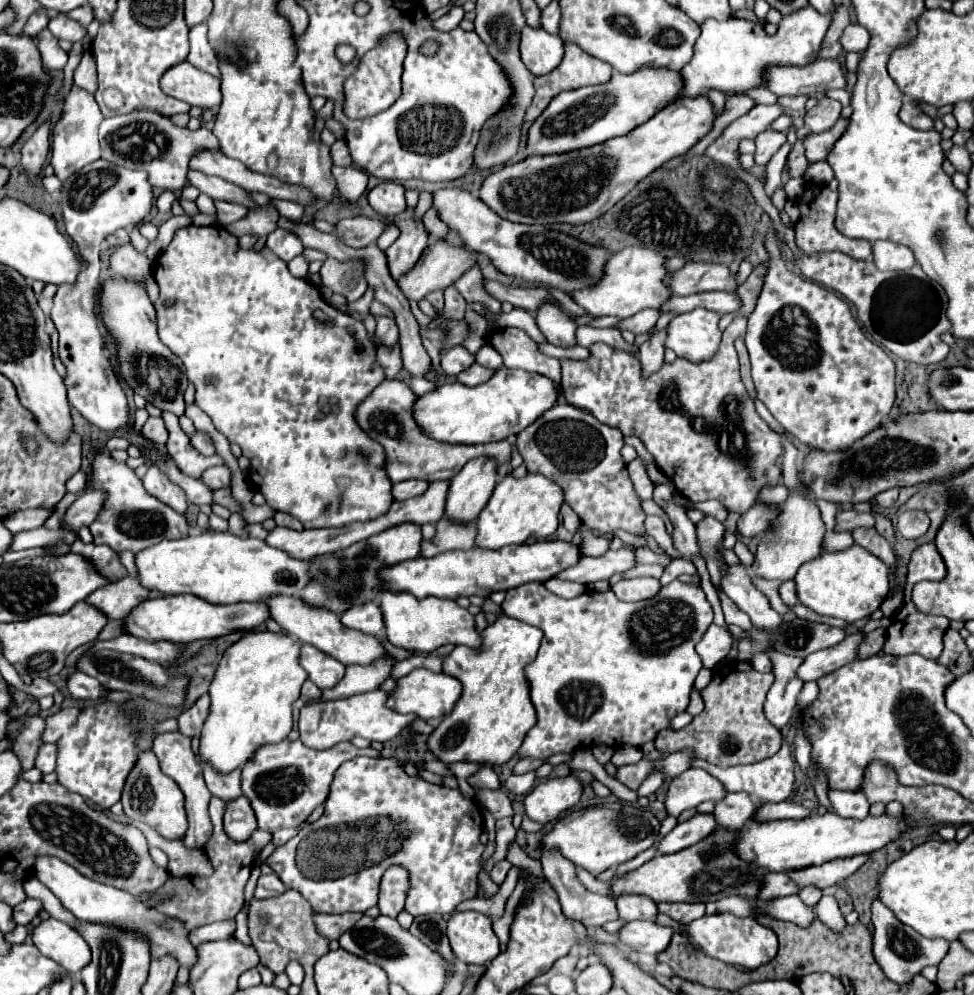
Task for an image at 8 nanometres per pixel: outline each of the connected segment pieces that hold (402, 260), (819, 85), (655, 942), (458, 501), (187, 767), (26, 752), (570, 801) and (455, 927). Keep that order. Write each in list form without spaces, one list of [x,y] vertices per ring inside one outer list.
[[[406,208],[404,212],[394,216],[394,224],[400,228],[398,240],[386,250],[388,268],[394,280],[406,274],[420,258],[424,248],[428,246],[428,230],[422,218],[414,216],[414,208]]]
[[[838,58],[816,60],[802,68],[776,66],[766,74],[766,88],[776,96],[812,96],[828,88],[846,88],[846,72]]]
[[[634,920],[626,922],[618,932],[618,942],[630,946],[634,952],[644,954],[660,954],[674,934],[672,928],[660,926],[650,920]]]
[[[488,456],[470,460],[450,482],[446,516],[450,520],[474,522],[494,492],[496,470],[496,460]]]
[[[164,732],[164,734],[158,734],[152,740],[152,752],[156,754],[162,772],[168,774],[172,780],[176,780],[176,784],[180,786],[180,790],[186,796],[188,830],[186,830],[186,836],[184,836],[182,842],[188,848],[202,848],[206,844],[210,832],[212,832],[212,822],[210,822],[210,816],[208,816],[208,802],[210,802],[210,796],[212,794],[206,788],[206,784],[204,784],[200,764],[194,760],[194,752],[190,748],[190,738],[184,736],[184,734],[180,734],[180,732]]]
[[[22,716],[16,718],[8,726],[8,736],[14,738],[12,750],[18,754],[22,768],[32,770],[38,750],[44,742],[40,742],[40,736],[44,732],[44,718],[42,716]]]
[[[568,774],[564,778],[546,778],[540,780],[524,798],[524,808],[530,820],[546,824],[556,820],[564,810],[578,804],[584,792],[582,782]]]
[[[454,912],[448,920],[448,938],[456,958],[466,964],[488,964],[500,952],[492,920],[480,912]]]

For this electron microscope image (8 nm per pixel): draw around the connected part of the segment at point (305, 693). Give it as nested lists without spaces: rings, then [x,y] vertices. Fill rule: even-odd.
[[[306,680],[304,686],[302,686],[302,696],[300,698],[304,702],[320,702],[320,696],[322,696],[322,690],[316,688],[316,684],[312,684],[310,680]]]

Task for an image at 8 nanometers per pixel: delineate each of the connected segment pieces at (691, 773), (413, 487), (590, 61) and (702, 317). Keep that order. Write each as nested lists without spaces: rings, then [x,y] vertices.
[[[690,768],[670,782],[666,810],[670,816],[680,816],[684,810],[698,806],[704,800],[718,802],[726,796],[726,788],[702,768]]]
[[[404,480],[392,486],[392,496],[394,500],[408,500],[422,494],[426,488],[428,488],[428,482],[424,480]]]
[[[566,42],[564,44],[564,60],[560,62],[558,68],[552,70],[552,74],[546,74],[546,76],[538,76],[534,78],[534,88],[536,88],[536,94],[534,94],[534,100],[524,116],[524,122],[532,122],[534,118],[538,118],[542,114],[542,110],[550,104],[550,100],[564,92],[564,90],[576,90],[580,86],[592,86],[592,84],[602,84],[602,82],[608,82],[612,78],[612,66],[610,64],[604,64],[602,60],[596,60],[594,56],[588,56],[580,46],[572,44],[572,42]]]
[[[704,308],[674,316],[668,324],[666,348],[672,348],[676,356],[690,362],[710,360],[718,352],[722,330],[718,328],[720,314]]]

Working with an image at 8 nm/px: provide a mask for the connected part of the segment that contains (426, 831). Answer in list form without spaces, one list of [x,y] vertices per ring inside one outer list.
[[[354,758],[336,770],[324,808],[320,820],[304,824],[292,840],[278,846],[266,860],[286,888],[298,890],[312,904],[314,912],[366,912],[376,906],[380,878],[390,866],[408,870],[410,890],[406,912],[412,916],[432,912],[452,914],[460,902],[476,896],[476,876],[480,874],[480,856],[484,852],[484,844],[480,842],[482,812],[478,804],[466,798],[458,788],[438,786],[420,776],[408,776],[394,758]]]

